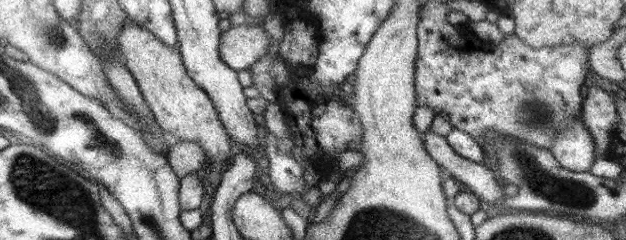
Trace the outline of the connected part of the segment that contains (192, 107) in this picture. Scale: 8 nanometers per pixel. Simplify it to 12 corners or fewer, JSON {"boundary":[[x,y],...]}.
{"boundary":[[126,22],[118,50],[159,128],[219,171],[232,140],[180,49]]}

